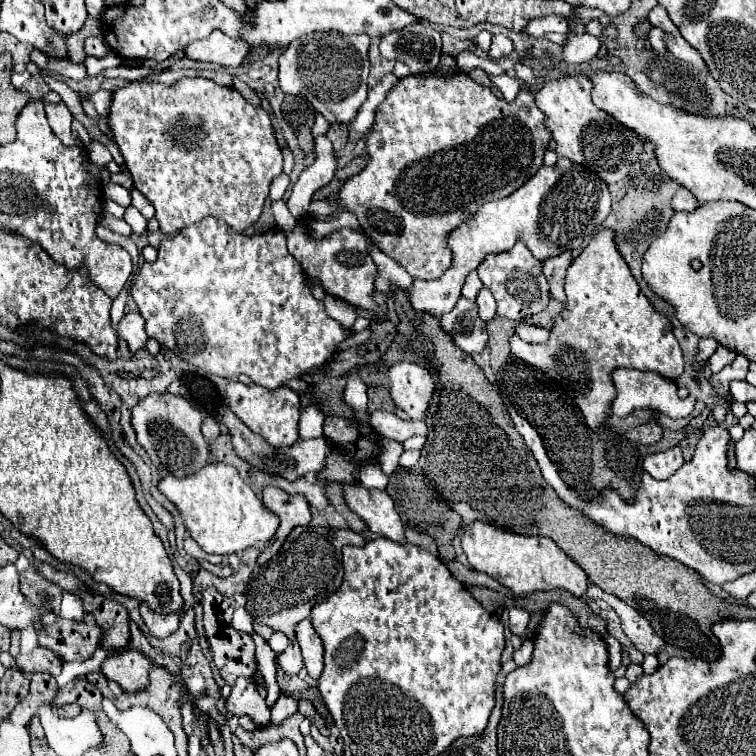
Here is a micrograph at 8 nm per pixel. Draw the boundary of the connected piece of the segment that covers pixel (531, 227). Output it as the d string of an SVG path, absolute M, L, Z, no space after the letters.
M558 158L558 162L554 166L542 166L512 196L482 204L480 212L476 212L476 216L472 216L472 220L468 220L468 224L462 224L460 228L456 228L456 232L452 232L452 236L448 236L448 248L452 250L450 268L438 280L414 280L414 284L408 292L410 306L414 312L426 312L432 316L442 316L454 308L456 300L460 298L460 290L462 290L462 284L464 284L468 272L476 270L480 266L480 260L484 260L484 256L496 254L496 252L506 252L508 248L512 248L512 244L516 244L516 240L520 240L528 246L528 250L536 256L536 260L554 258L560 252L578 248L592 234L592 230L602 224L602 220L608 214L610 214L608 184L604 184L604 180L600 180L600 176L596 176L588 168L584 168L580 164L574 166L566 158Z

